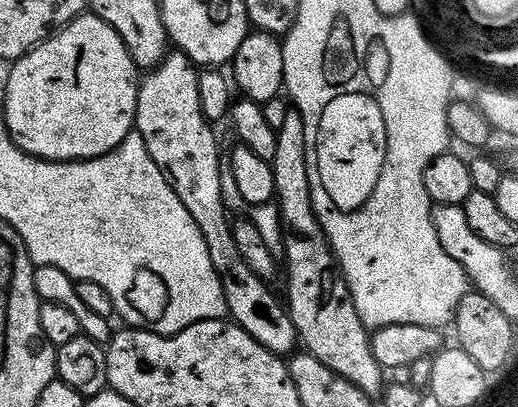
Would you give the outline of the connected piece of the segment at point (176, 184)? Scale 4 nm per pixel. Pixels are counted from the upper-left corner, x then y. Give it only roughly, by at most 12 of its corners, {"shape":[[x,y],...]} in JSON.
{"shape":[[166,52],[135,131],[195,219],[231,321],[269,352],[297,332],[239,255],[198,70]]}

